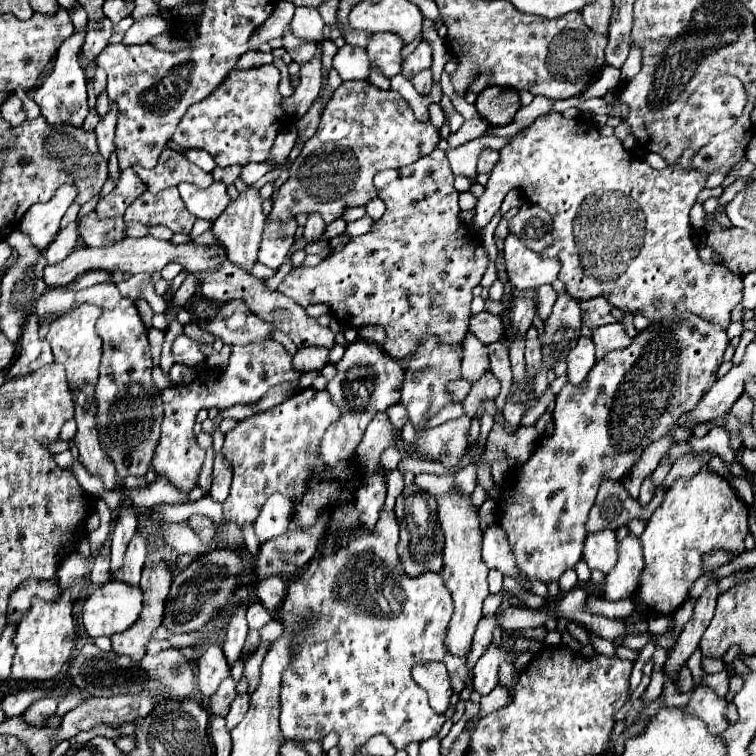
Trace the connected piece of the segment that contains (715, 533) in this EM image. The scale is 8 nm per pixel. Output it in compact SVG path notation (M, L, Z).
M700 470L690 478L678 478L664 494L662 504L654 510L652 518L646 522L646 530L638 538L644 550L644 570L638 580L638 604L654 616L672 614L684 604L694 582L704 572L704 554L712 550L726 550L732 556L744 552L744 538L748 534L748 508L736 490L720 474L712 470Z

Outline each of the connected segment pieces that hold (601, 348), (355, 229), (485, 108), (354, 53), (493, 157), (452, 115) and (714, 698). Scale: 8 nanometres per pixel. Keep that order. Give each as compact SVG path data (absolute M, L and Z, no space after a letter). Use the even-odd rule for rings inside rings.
M612 324L612 326L602 326L592 332L594 344L596 344L596 358L604 358L612 350L622 350L630 346L632 338L622 330L622 324Z
M366 216L366 218L360 218L360 220L348 222L344 234L348 234L348 236L360 236L360 234L364 234L366 230L370 230L370 226L372 226L372 218Z
M488 86L476 98L476 110L480 118L484 118L490 126L506 126L508 122L512 122L518 108L518 92L500 86Z
M344 44L334 56L332 66L338 70L342 80L368 80L370 62L366 58L366 50L358 46Z
M484 148L480 158L478 158L478 172L486 172L490 174L490 170L494 168L494 162L498 160L498 152L492 148Z
M443 95L440 106L445 114L445 119L450 127L450 132L456 132L463 124L464 118L453 107L450 99Z
M696 686L686 710L702 718L712 734L722 734L728 726L732 726L738 720L734 702L720 698L710 686Z

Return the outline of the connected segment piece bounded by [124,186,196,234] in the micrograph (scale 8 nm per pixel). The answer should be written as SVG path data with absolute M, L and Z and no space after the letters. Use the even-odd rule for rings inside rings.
M174 186L160 190L158 194L146 190L126 208L124 220L142 222L146 226L166 226L172 232L182 234L188 234L196 222L196 218L184 208L184 202Z

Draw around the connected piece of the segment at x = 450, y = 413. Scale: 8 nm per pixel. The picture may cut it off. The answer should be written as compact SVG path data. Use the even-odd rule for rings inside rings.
M459 403L450 404L444 407L440 412L438 412L438 414L430 418L424 430L428 429L429 427L439 426L440 424L448 420L459 418L464 414L465 413L461 404Z

